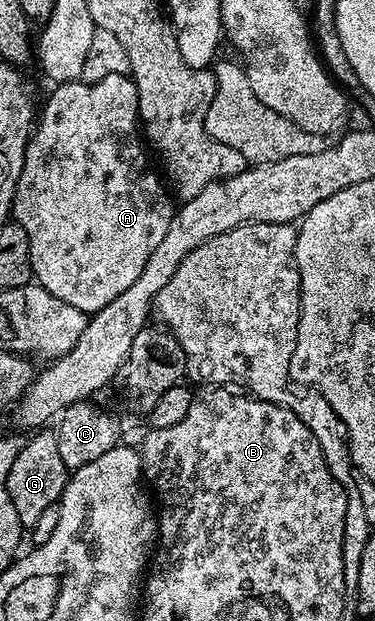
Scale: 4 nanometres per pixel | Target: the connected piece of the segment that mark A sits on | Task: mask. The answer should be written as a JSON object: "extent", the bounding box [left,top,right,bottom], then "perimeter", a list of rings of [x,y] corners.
{"extent":[16,74,176,314],"perimeter":[[[108,74],[108,78],[95,84],[83,84],[81,82],[59,84],[53,91],[54,93],[47,98],[46,105],[43,108],[41,105],[40,111],[37,113],[30,141],[26,143],[22,177],[18,183],[18,187],[23,193],[27,192],[28,195],[34,196],[34,204],[23,206],[22,213],[19,216],[17,213],[16,223],[24,226],[24,234],[28,234],[30,270],[37,287],[48,290],[48,294],[60,298],[60,302],[68,302],[68,306],[76,306],[76,310],[93,314],[104,310],[104,306],[108,306],[108,302],[112,302],[112,298],[116,298],[116,294],[124,294],[124,290],[128,290],[128,286],[132,286],[132,282],[136,282],[136,278],[140,278],[140,270],[144,270],[144,262],[148,262],[152,250],[156,250],[156,246],[160,246],[160,241],[163,240],[168,226],[172,226],[176,204],[164,183],[163,177],[161,175],[158,177],[150,169],[149,162],[146,161],[147,149],[144,147],[144,140],[140,135],[138,118],[138,91],[134,81],[129,76]]]}

